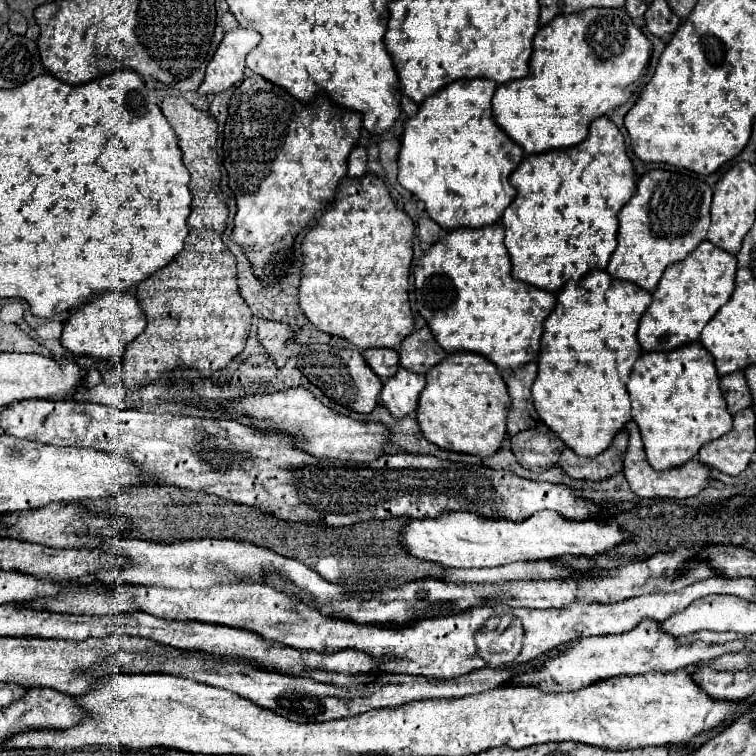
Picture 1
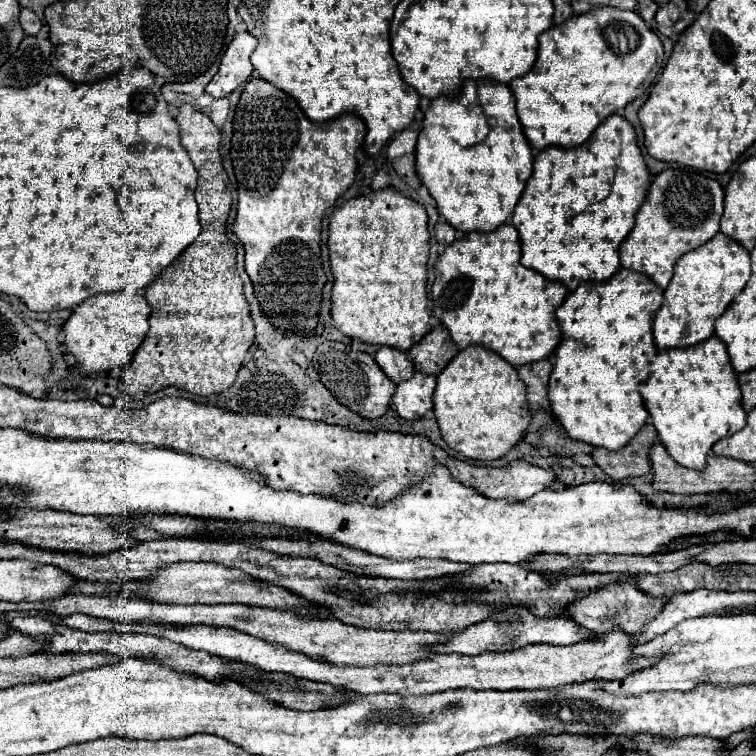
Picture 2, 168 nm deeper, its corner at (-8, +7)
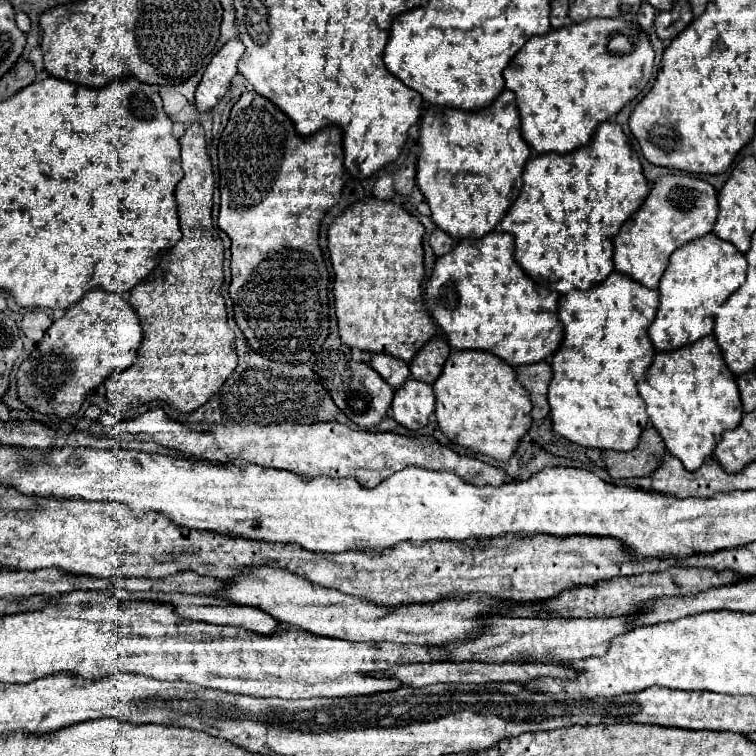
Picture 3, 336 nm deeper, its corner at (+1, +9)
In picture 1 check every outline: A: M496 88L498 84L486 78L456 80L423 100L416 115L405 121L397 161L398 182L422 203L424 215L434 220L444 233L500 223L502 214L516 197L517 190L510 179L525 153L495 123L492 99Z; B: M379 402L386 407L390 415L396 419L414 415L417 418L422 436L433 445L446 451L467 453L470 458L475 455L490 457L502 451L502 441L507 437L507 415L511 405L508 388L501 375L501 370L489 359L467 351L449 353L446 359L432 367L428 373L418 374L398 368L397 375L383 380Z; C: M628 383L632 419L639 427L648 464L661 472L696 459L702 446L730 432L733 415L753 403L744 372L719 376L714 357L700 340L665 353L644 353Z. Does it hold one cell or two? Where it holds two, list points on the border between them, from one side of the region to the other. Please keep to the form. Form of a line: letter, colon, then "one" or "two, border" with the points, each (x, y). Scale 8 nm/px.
A: one
B: two, border (425, 374), (426, 383), (419, 395), (414, 414)
C: two, border (721, 377), (719, 388), (725, 400), (726, 408), (732, 415)

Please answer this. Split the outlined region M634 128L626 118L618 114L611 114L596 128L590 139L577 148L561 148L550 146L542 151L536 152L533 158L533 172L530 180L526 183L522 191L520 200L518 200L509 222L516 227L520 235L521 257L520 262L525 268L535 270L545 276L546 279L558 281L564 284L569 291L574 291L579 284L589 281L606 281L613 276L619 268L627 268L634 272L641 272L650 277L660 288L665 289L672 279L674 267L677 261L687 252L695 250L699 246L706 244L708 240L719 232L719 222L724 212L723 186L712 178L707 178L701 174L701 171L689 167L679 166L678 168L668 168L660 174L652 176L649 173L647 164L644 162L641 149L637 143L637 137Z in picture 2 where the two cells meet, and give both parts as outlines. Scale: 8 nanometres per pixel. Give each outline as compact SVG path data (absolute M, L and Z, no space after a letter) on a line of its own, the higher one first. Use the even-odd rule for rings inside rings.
M615 113L605 118L590 139L577 148L550 146L536 152L532 176L509 220L520 235L522 266L564 284L569 291L589 281L606 281L621 268L620 243L632 231L635 212L652 181L634 131L626 118Z
M689 167L668 168L668 170L663 170L660 174L652 176L644 202L635 212L632 231L620 243L621 268L641 272L650 277L657 286L665 289L672 279L674 267L679 258L706 244L719 232L719 222L724 212L724 196L723 186L716 179L707 178L701 174L701 171Z

